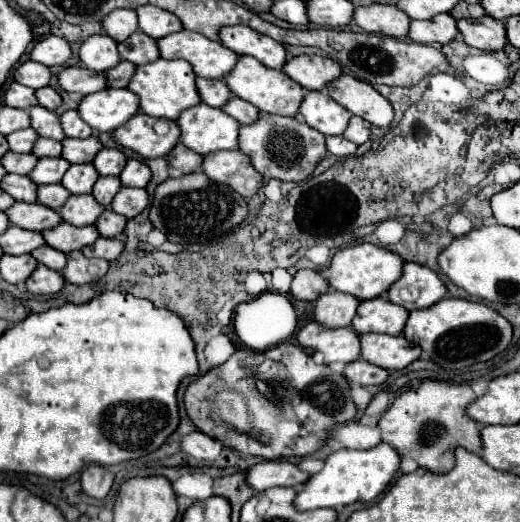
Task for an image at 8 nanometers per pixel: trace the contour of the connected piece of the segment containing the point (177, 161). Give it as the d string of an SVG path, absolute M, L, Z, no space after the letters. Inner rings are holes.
M175 145L171 149L171 153L167 155L167 163L175 169L179 169L181 173L195 173L195 171L201 171L201 163L203 163L203 157L199 157L197 153L191 153L185 145Z

